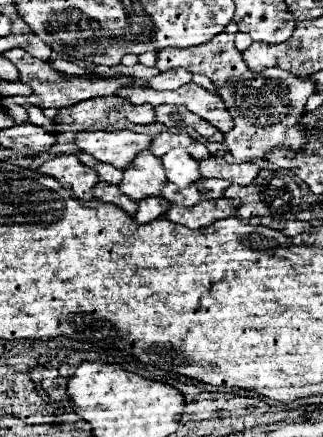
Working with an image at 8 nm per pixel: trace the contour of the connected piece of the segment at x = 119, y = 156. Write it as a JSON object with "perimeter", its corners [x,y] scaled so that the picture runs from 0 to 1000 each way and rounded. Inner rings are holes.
{"perimeter":[[[365,297],[365,302],[241,302],[235,307],[235,334],[254,348],[291,357],[310,371],[347,375],[353,384],[372,384],[372,389],[384,389],[390,380],[402,380],[402,371],[415,371],[415,362],[440,343],[458,343],[464,325],[471,325],[471,311],[421,307],[421,302],[396,302],[396,297]]]}

